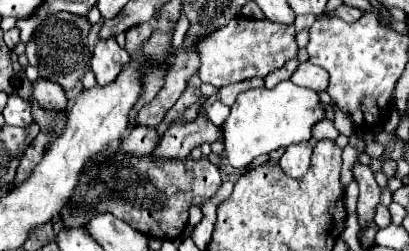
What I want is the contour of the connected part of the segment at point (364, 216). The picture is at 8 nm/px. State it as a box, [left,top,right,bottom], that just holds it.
[352,163,380,227]

